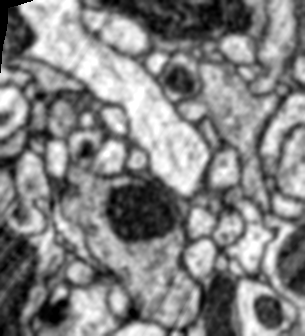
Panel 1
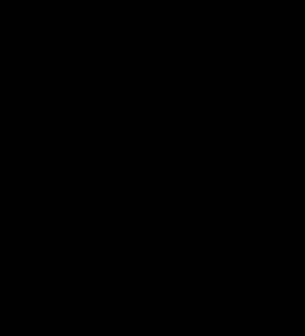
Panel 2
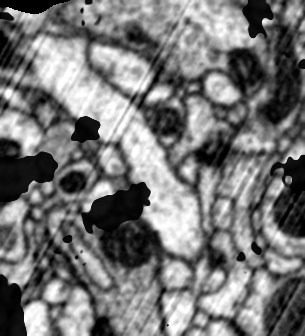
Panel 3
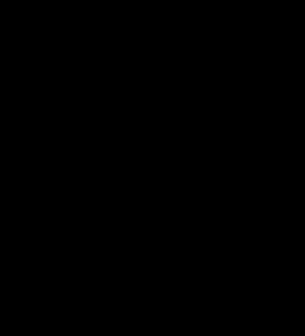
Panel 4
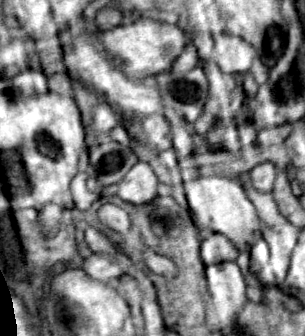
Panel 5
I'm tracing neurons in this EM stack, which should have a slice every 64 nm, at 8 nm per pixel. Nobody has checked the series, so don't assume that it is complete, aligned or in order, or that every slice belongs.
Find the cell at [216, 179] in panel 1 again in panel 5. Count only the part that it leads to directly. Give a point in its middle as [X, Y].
[264, 175]

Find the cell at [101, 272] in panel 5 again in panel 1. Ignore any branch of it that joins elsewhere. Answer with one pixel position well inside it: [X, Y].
[80, 274]

